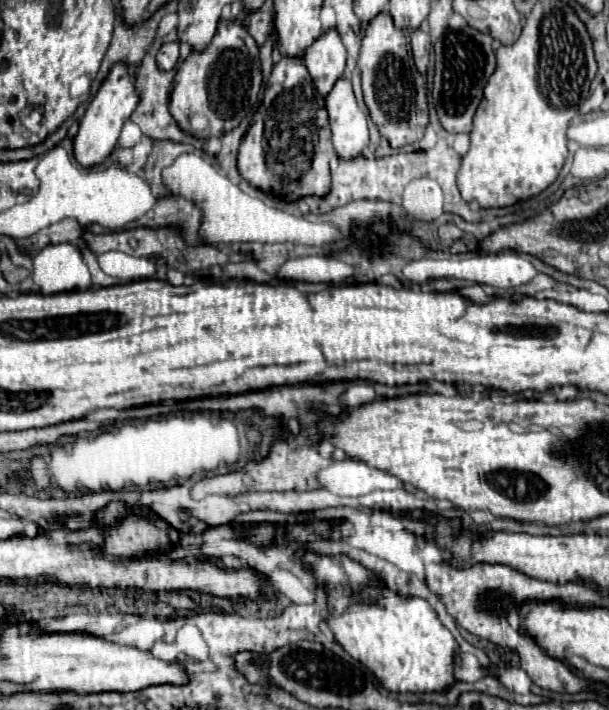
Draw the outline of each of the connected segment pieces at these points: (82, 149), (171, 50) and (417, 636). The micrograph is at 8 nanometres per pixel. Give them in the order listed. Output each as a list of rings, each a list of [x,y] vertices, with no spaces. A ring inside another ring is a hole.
[[[116,64],[110,70],[108,78],[104,80],[98,94],[94,96],[94,100],[90,102],[86,114],[80,120],[80,128],[78,128],[78,134],[74,138],[74,158],[84,168],[92,168],[96,164],[102,164],[114,152],[120,130],[122,130],[124,122],[130,118],[130,114],[134,112],[136,104],[138,104],[134,78],[130,78],[126,72],[128,72],[126,64]]]
[[[178,42],[162,44],[162,48],[160,48],[158,54],[156,54],[156,64],[158,64],[158,68],[160,68],[160,70],[172,70],[172,68],[176,68],[176,64],[178,64],[178,52],[180,52]]]
[[[306,552],[306,566],[316,572],[320,584],[330,590],[332,618],[328,626],[340,646],[358,662],[362,662],[388,692],[446,692],[454,682],[454,662],[458,644],[442,626],[432,606],[422,598],[402,598],[388,588],[378,588],[378,578],[364,566],[346,556],[316,556]],[[354,592],[376,598],[376,604],[360,604]]]

